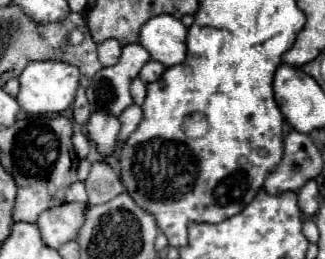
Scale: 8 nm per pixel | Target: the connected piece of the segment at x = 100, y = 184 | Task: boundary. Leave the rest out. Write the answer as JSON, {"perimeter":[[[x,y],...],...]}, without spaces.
{"perimeter":[[[95,162],[91,166],[91,174],[85,180],[85,188],[89,194],[89,204],[105,204],[125,190],[113,168],[105,162]]]}

